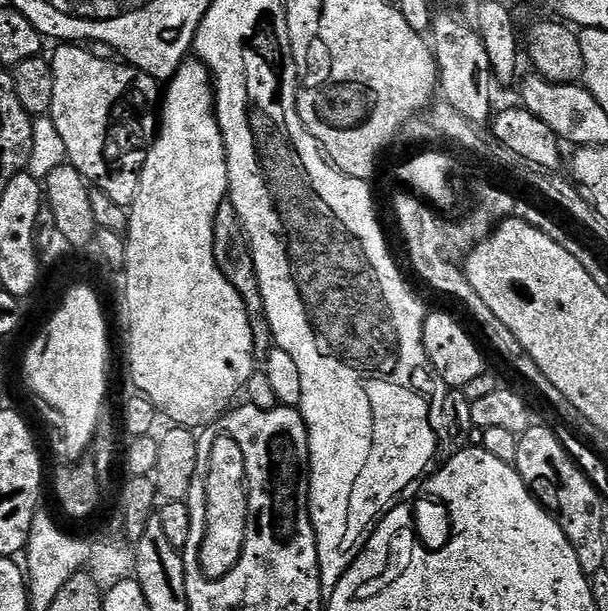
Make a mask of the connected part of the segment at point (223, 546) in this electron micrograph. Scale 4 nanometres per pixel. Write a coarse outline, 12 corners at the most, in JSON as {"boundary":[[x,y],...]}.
{"boundary":[[227,434],[205,468],[209,580],[242,556],[248,512],[243,450]]}

